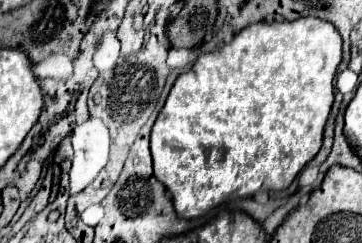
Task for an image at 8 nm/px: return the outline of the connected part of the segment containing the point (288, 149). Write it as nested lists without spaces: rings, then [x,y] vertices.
[[[301,17],[299,21],[275,21],[275,23],[253,23],[249,27],[245,27],[243,31],[239,31],[231,43],[227,43],[221,51],[215,53],[203,53],[197,57],[195,65],[191,71],[185,71],[177,77],[165,107],[161,109],[153,131],[151,131],[151,155],[153,155],[153,169],[155,169],[155,177],[169,189],[173,205],[175,205],[175,213],[181,219],[193,219],[193,217],[201,217],[205,213],[209,213],[211,209],[219,207],[221,203],[227,203],[231,199],[245,199],[245,197],[253,197],[259,191],[281,191],[287,189],[293,179],[297,177],[297,173],[319,153],[321,149],[321,141],[323,141],[323,129],[333,105],[333,79],[335,73],[339,69],[343,61],[343,49],[341,49],[341,37],[337,33],[337,29],[317,17]]]

